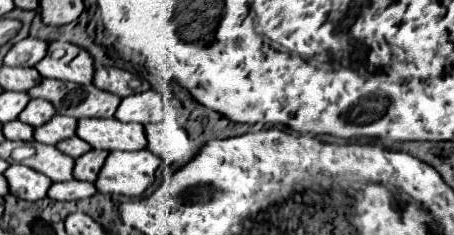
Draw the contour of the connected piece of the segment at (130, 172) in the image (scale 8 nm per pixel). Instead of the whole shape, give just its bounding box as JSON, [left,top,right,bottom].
[95,150,161,196]

